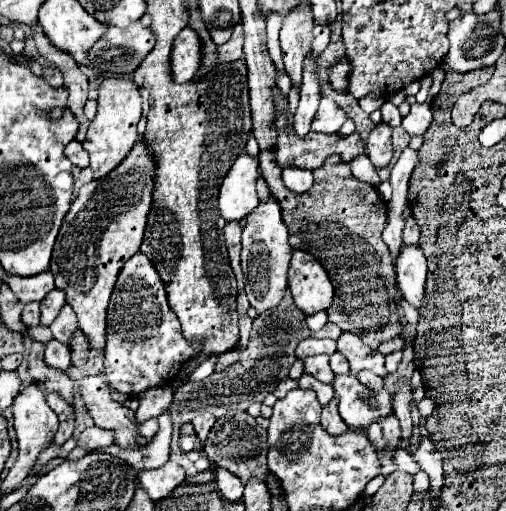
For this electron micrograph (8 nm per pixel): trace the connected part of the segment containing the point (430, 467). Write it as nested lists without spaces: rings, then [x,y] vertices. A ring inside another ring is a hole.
[[[429,438],[421,440],[419,450],[413,452],[413,458],[419,462],[421,470],[425,470],[429,476],[435,474],[443,474],[443,462],[441,462],[441,454],[435,450],[433,442]]]

